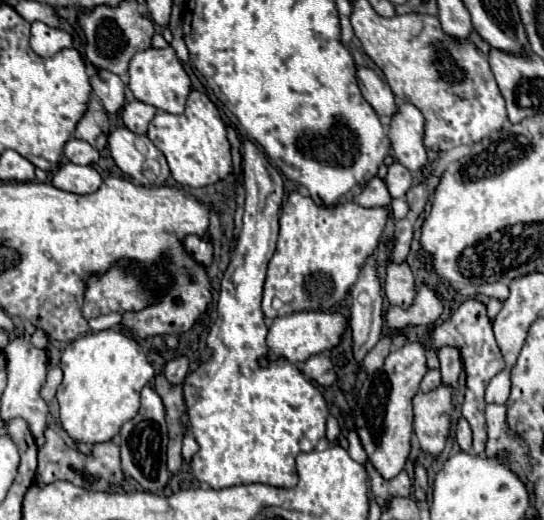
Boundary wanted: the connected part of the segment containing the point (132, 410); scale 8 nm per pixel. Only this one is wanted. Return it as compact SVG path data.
M99 331L77 337L61 355L63 381L57 389L61 427L75 441L101 443L113 439L121 425L139 411L139 391L153 379L155 369L141 345L121 331Z

